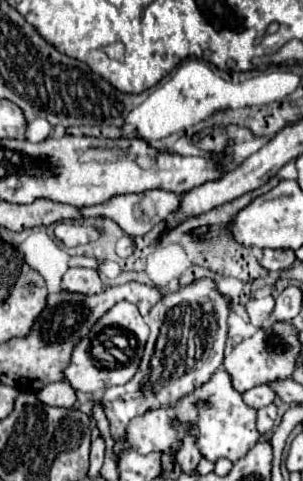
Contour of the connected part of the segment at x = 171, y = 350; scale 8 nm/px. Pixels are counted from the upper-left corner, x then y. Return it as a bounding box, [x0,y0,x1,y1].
[101,279,231,437]

